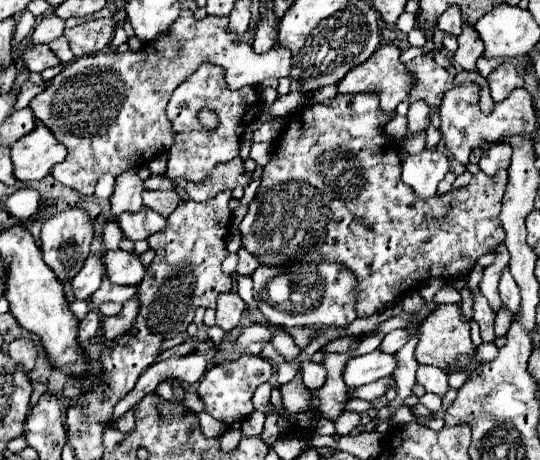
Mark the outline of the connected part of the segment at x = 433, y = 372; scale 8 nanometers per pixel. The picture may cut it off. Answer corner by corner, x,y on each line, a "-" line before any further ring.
419,366
417,370
417,382
421,386
425,386
427,392
433,392
437,396
445,396
449,390
449,382
447,382
447,374
439,368
433,366

